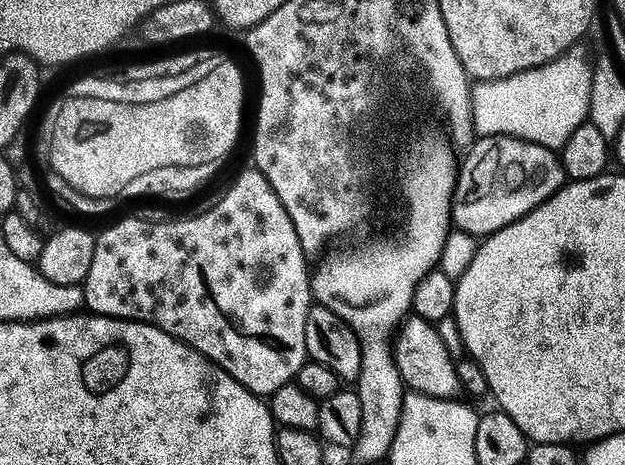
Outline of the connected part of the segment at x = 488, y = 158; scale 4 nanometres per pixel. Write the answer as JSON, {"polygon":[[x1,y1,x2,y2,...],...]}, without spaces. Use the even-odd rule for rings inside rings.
{"polygon":[[502,136,476,139,473,150,476,157,469,176,466,180,464,177,459,197,453,203,454,225,461,232,473,239,484,240,532,214,546,197,541,187,541,177,547,174,543,167,544,155,540,150,529,150,526,144,521,146,524,140],[508,150,517,152,517,170,509,170,509,162,505,162]]}

